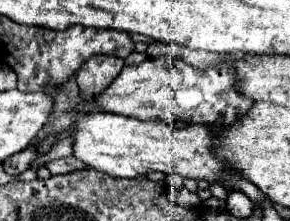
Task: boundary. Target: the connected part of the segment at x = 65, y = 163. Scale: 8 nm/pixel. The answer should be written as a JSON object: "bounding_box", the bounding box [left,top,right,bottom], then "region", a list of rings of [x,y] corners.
{"bounding_box":[48,157,86,175],"region":[[[62,157],[62,159],[52,159],[48,165],[48,171],[52,175],[56,173],[68,173],[68,171],[74,171],[74,169],[86,169],[86,165],[82,161],[78,161],[76,157]]]}

